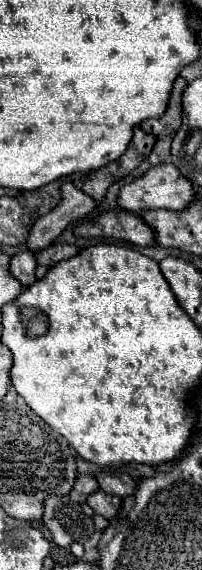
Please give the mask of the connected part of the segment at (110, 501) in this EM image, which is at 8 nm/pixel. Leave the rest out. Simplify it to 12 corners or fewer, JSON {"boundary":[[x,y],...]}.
{"boundary":[[97,490],[87,504],[107,520],[117,518],[123,500]]}

